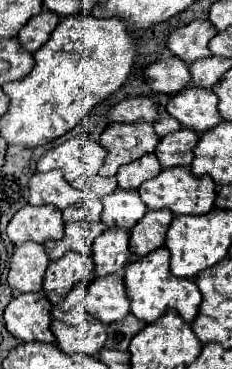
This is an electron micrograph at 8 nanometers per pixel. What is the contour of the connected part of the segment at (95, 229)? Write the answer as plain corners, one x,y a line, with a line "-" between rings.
66,223
64,237
60,241
46,241
46,253
52,261
60,259
68,251
78,251
82,255
92,253
94,239
104,231
104,223

